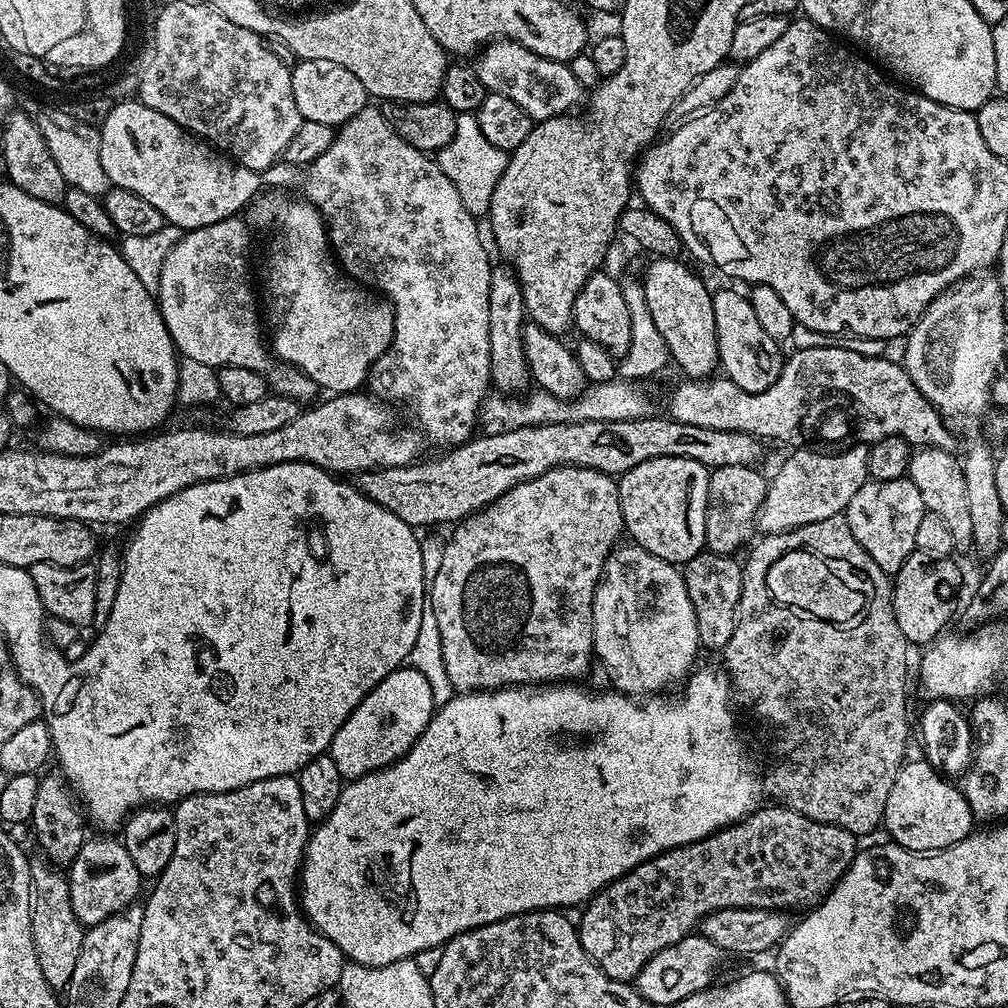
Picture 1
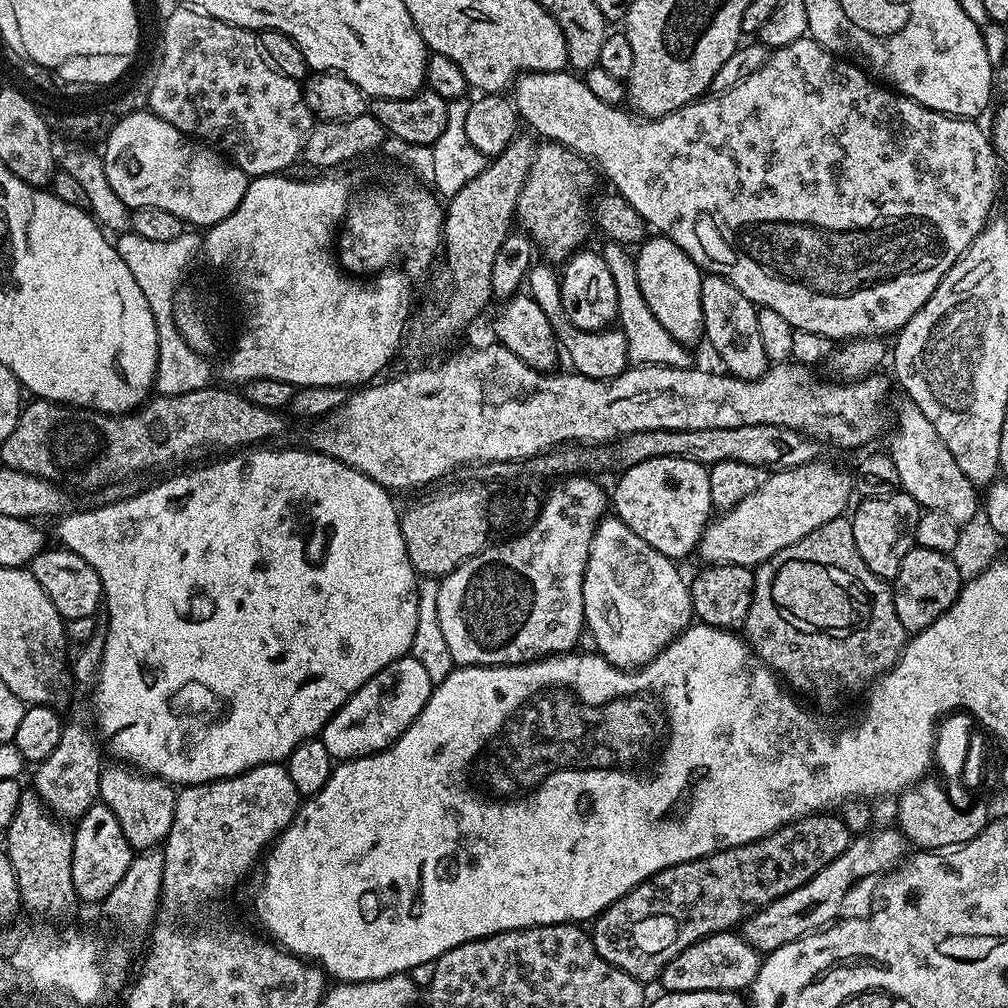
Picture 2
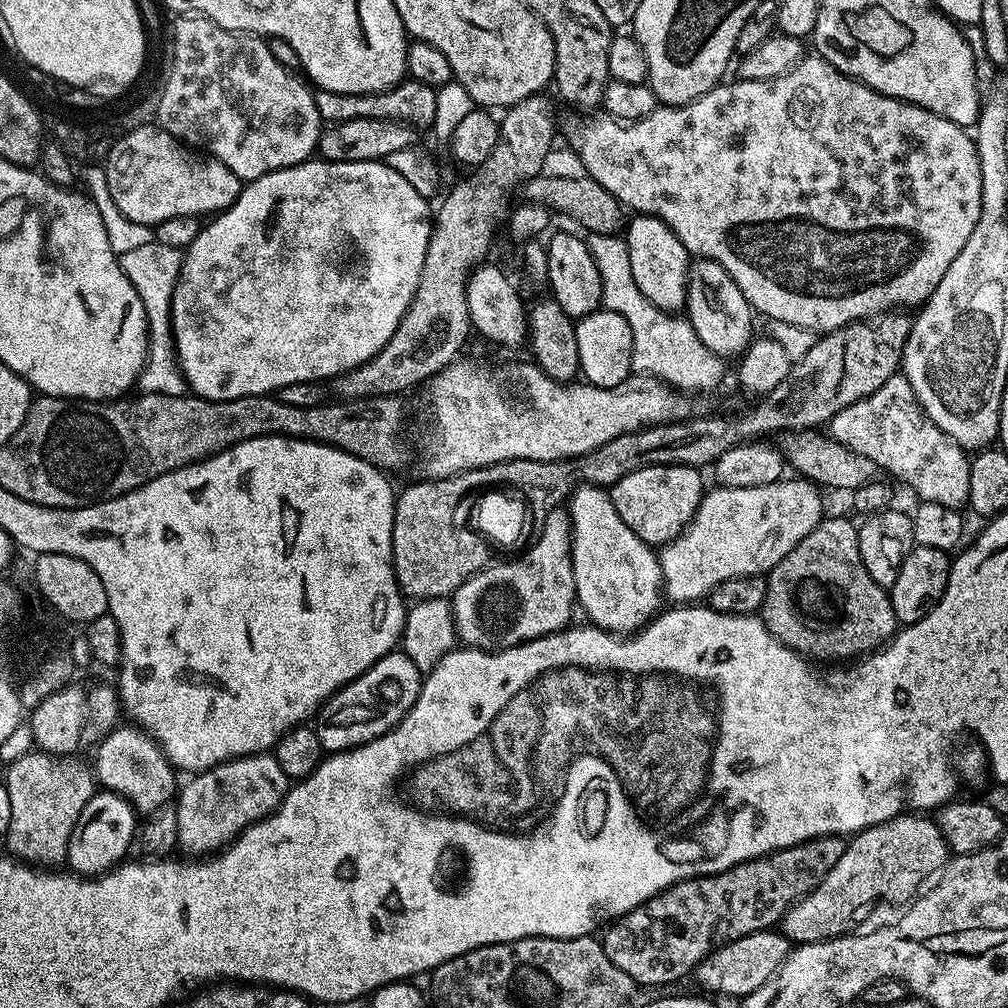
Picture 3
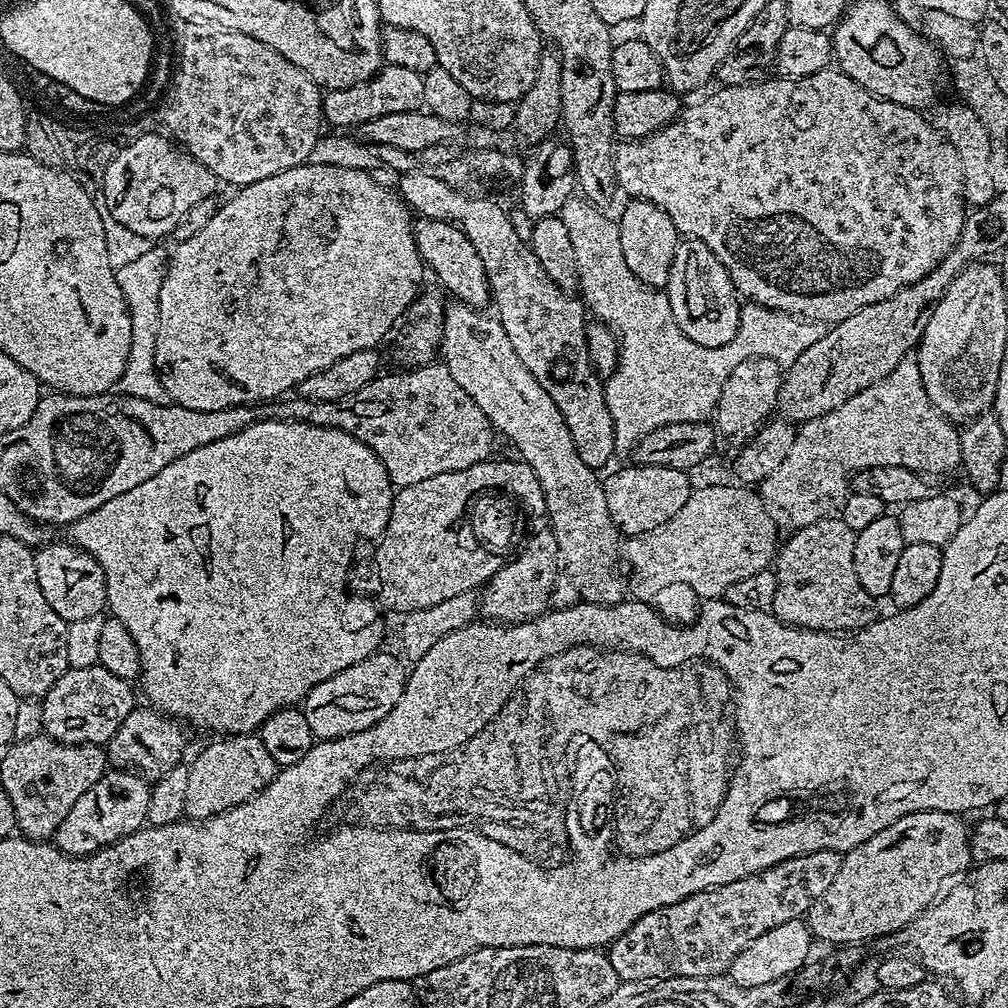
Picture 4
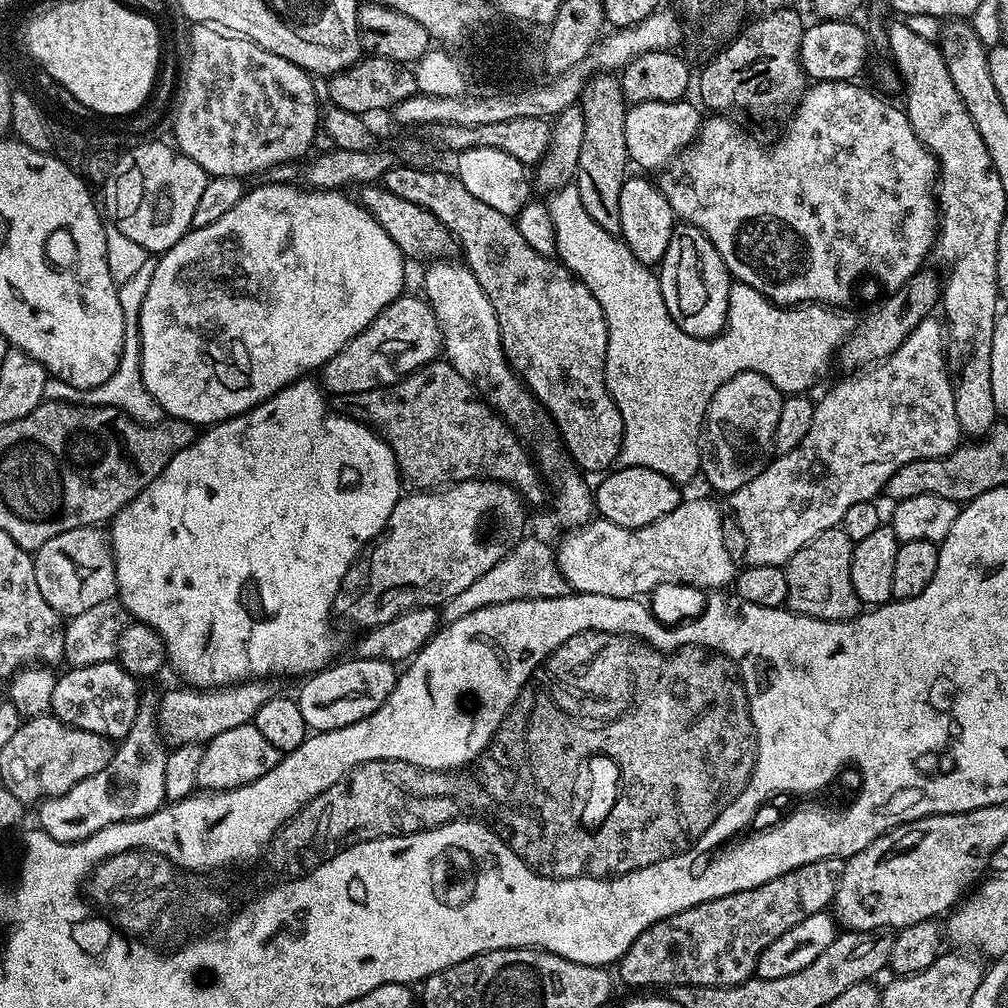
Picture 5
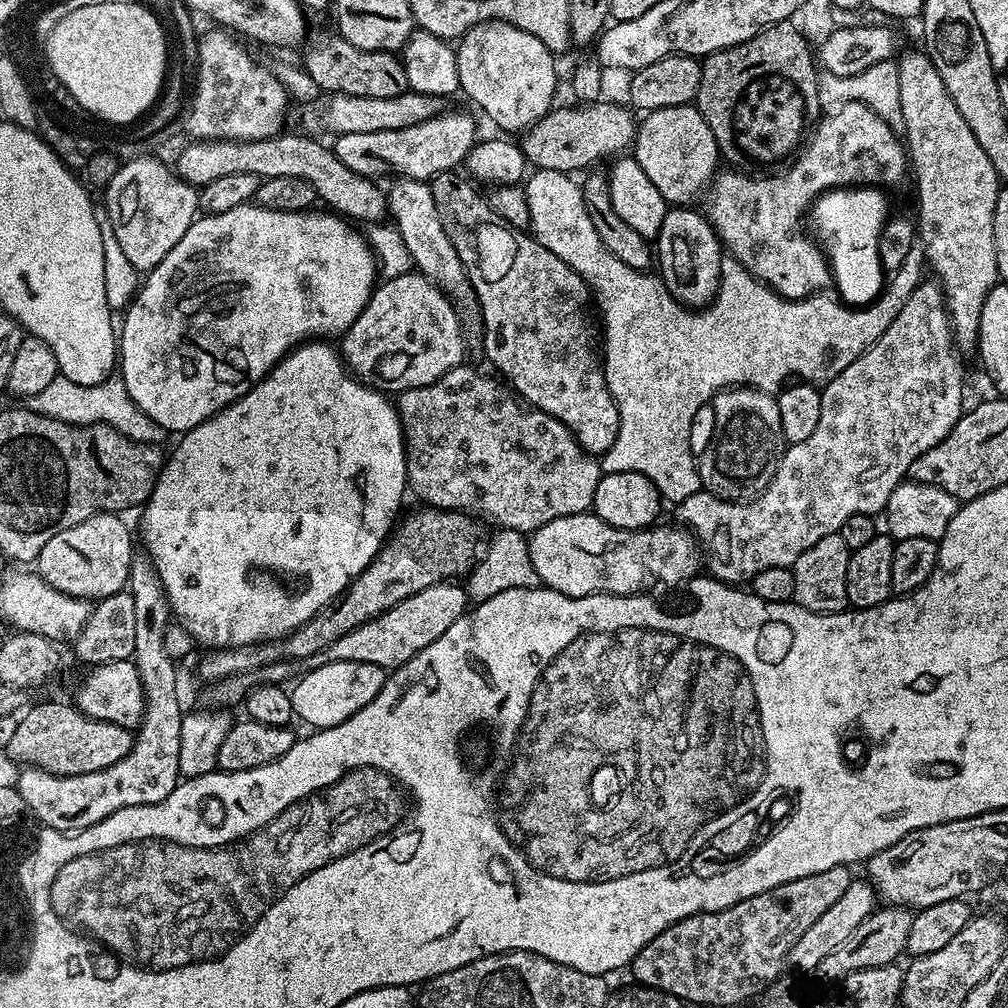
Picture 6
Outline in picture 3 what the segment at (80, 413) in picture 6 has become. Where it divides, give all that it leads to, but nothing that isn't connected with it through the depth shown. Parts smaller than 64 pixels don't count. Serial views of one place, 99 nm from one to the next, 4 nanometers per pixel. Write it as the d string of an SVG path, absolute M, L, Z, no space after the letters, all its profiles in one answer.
M155 242L146 246L126 250L118 257L130 286L138 290L142 310L146 310L148 327L148 353L144 369L140 372L138 388L141 393L162 394L163 396L182 396L189 391L180 365L176 363L176 343L172 337L172 295L178 283L178 274L182 270L184 252L174 246L162 246Z

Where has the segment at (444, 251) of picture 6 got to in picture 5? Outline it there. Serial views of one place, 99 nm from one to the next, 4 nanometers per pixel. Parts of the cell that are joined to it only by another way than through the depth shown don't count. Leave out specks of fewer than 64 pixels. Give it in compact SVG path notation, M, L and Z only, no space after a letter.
M436 258L424 272L423 299L434 310L434 318L438 318L440 333L444 338L443 355L448 363L486 397L500 417L508 423L521 437L529 438L540 427L546 424L546 416L536 397L529 392L524 381L513 372L508 365L506 354L502 350L498 318L494 314L494 306L490 306L490 298L486 298L486 290L478 286L478 278L469 270L468 265L459 259Z

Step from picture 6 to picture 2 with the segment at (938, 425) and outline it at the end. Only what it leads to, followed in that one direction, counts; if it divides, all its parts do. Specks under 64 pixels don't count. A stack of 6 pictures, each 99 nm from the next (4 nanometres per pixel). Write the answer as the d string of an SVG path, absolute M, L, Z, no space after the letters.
M911 402L896 412L896 429L892 432L892 441L886 445L894 466L898 466L898 478L903 491L916 499L924 510L939 510L946 514L955 524L963 525L978 513L978 490L962 474L946 443L938 436L930 419Z

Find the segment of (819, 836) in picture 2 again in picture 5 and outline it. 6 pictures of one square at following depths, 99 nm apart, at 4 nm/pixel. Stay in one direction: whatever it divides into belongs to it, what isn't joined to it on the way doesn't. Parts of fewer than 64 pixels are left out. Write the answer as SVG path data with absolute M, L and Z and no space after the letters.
M839 856L818 858L818 862L806 862L806 866L798 866L794 870L790 870L778 878L770 878L770 882L762 882L762 886L754 886L750 890L738 890L734 894L726 894L722 898L714 898L710 902L702 902L698 906L690 906L686 910L682 910L670 918L660 920L654 926L642 930L642 934L638 934L638 938L634 938L634 942L630 942L630 950L626 950L626 954L618 962L618 969L620 968L620 976L618 972L619 983L621 980L622 983L629 984L630 987L636 988L632 990L648 990L651 989L648 988L651 984L668 984L667 986L675 986L677 984L734 986L735 984L741 984L742 982L753 979L756 970L756 959L760 957L762 950L766 950L766 946L770 946L770 942L774 942L774 938L778 938L782 934L786 934L786 930L798 926L798 922L802 922L802 918L810 918L810 914L818 914L819 912L825 911L825 909L835 901L838 882L842 882L843 869L844 860Z

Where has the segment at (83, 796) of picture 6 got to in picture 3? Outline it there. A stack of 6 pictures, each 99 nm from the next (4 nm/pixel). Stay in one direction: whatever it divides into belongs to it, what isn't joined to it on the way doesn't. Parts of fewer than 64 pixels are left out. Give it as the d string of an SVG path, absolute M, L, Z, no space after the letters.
M97 790L90 802L82 806L78 822L74 822L74 834L70 834L68 843L67 867L73 873L89 878L110 872L129 855L128 847L132 840L134 844L137 836L138 813L132 804L114 792Z

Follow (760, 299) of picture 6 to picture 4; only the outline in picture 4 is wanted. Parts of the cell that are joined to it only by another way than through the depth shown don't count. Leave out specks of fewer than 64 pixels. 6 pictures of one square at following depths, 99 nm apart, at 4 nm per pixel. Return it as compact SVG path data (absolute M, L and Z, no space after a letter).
M576 194L562 206L559 217L566 222L566 230L570 230L574 258L578 258L579 295L587 311L599 323L611 328L619 340L617 366L604 386L606 406L616 427L617 449L635 449L655 428L667 424L707 421L715 413L722 386L726 386L726 378L730 378L730 370L738 362L757 356L790 366L806 346L822 335L819 323L748 302L740 309L738 334L726 346L698 346L674 322L667 291L646 286L626 266L620 226L613 217L611 220L604 210Z

